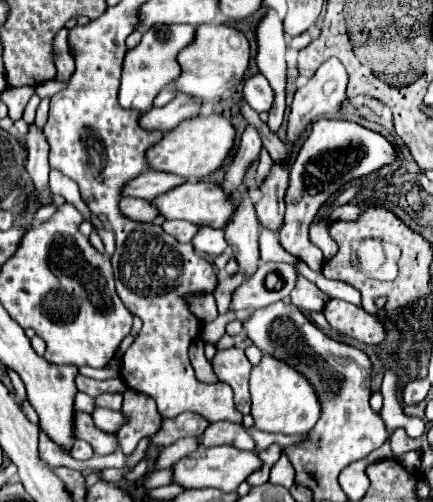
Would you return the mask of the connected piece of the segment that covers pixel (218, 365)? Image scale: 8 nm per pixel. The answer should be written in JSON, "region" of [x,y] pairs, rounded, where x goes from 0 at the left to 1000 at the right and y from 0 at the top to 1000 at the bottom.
{"region":[[[552,693],[529,697],[501,697],[501,705],[487,717],[492,741],[506,753],[506,761],[520,761],[538,773],[543,785],[543,809],[557,825],[575,825],[580,793],[575,793],[575,745],[580,745],[580,721]]]}

